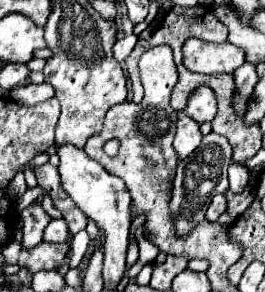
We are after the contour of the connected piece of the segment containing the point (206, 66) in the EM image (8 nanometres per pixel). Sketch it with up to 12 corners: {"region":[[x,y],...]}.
{"region":[[231,42],[183,44],[183,66],[199,74],[233,74],[245,52]]}

